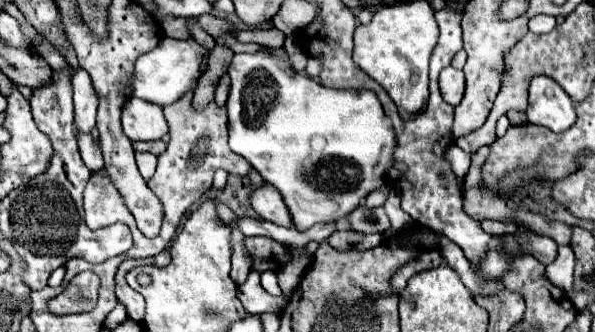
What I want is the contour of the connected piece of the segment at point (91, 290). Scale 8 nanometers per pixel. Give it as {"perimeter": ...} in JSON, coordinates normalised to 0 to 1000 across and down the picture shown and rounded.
{"perimeter":[[[136,819],[79,922],[92,946],[150,940],[161,922],[166,864],[168,843],[158,819]]]}

